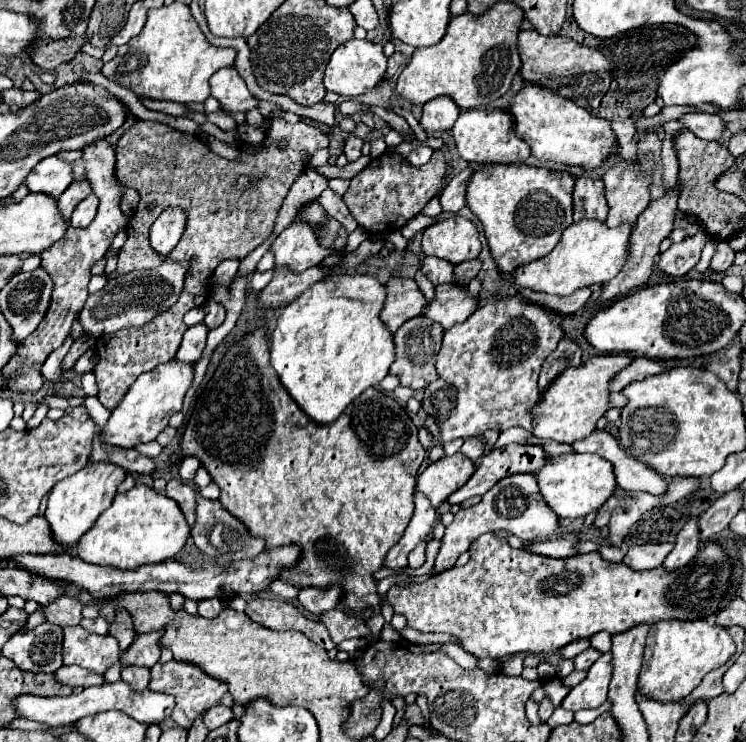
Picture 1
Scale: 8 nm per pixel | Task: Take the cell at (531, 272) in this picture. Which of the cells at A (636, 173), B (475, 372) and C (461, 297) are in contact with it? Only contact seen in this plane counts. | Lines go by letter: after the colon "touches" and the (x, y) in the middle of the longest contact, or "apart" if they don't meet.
A: touches (618, 225)
B: touches (505, 298)
C: apart

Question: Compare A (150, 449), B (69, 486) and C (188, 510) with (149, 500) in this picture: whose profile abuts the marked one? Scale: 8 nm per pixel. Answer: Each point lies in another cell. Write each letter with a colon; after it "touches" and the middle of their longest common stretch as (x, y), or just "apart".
A: apart
B: touches (95, 520)
C: touches (178, 508)

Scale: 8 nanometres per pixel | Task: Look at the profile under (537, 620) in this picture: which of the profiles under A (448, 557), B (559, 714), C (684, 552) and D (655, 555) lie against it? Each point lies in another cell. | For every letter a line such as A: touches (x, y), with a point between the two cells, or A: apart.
A: touches (478, 537)
B: apart
C: touches (685, 564)
D: touches (640, 570)

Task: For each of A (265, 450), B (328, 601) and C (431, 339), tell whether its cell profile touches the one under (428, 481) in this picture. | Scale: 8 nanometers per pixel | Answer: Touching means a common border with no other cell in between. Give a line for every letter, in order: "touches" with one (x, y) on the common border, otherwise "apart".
A: touches (416, 483)
B: apart
C: apart

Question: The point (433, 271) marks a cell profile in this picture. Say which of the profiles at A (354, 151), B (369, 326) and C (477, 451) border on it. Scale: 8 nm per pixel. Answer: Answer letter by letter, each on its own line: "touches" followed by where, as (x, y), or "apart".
A: apart
B: apart
C: apart

